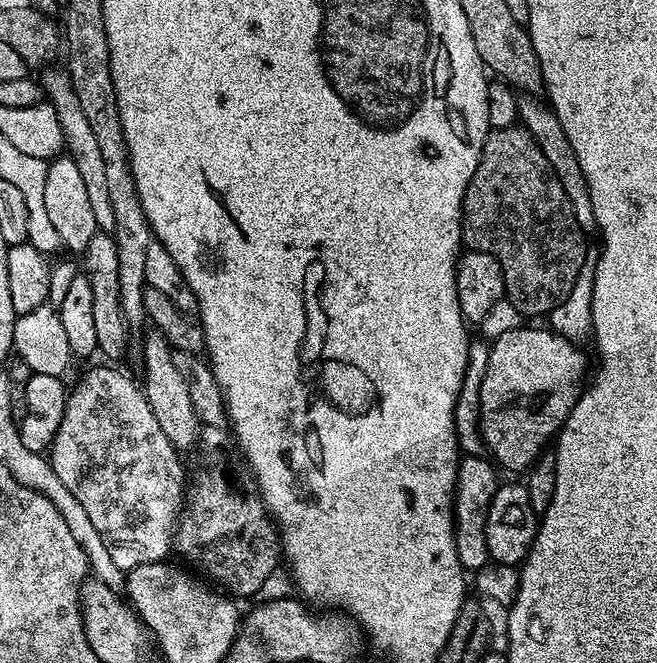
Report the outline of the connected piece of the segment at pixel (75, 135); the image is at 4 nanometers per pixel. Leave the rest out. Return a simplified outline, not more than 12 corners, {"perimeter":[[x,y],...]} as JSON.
{"perimeter":[[67,71],[41,88],[58,116],[99,231],[115,233],[106,162]]}

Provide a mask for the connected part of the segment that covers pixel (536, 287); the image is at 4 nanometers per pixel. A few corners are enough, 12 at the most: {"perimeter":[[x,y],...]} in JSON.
{"perimeter":[[523,126],[484,137],[463,247],[521,317],[582,279],[578,226]]}

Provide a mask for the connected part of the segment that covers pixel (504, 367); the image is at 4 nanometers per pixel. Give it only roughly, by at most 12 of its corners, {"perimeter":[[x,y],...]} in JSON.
{"perimeter":[[548,326],[493,339],[480,436],[531,468],[585,387],[580,346]]}

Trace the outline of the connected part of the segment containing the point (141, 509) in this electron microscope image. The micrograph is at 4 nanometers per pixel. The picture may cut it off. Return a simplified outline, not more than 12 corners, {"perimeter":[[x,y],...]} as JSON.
{"perimeter":[[90,369],[50,449],[126,574],[169,559],[181,453],[143,387]]}

